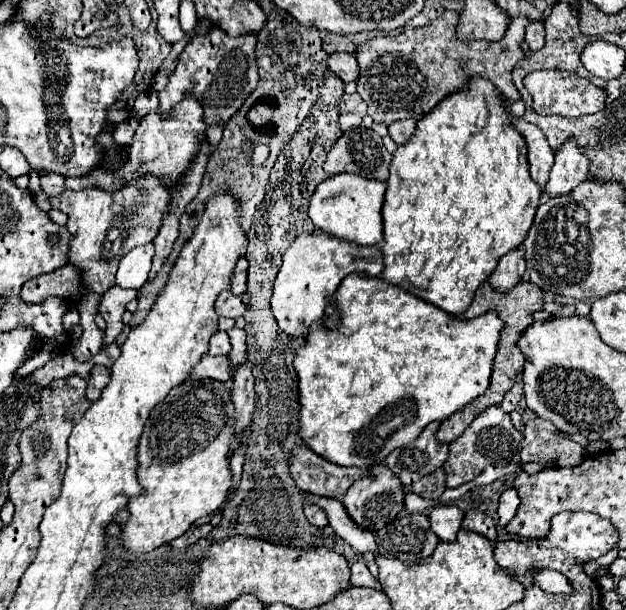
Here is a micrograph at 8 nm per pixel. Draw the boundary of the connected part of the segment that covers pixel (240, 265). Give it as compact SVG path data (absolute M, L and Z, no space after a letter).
M241 257L239 261L237 261L237 265L235 265L235 271L233 271L233 277L231 277L231 291L233 291L233 295L243 295L245 293L245 283L247 283L247 259L245 257Z

